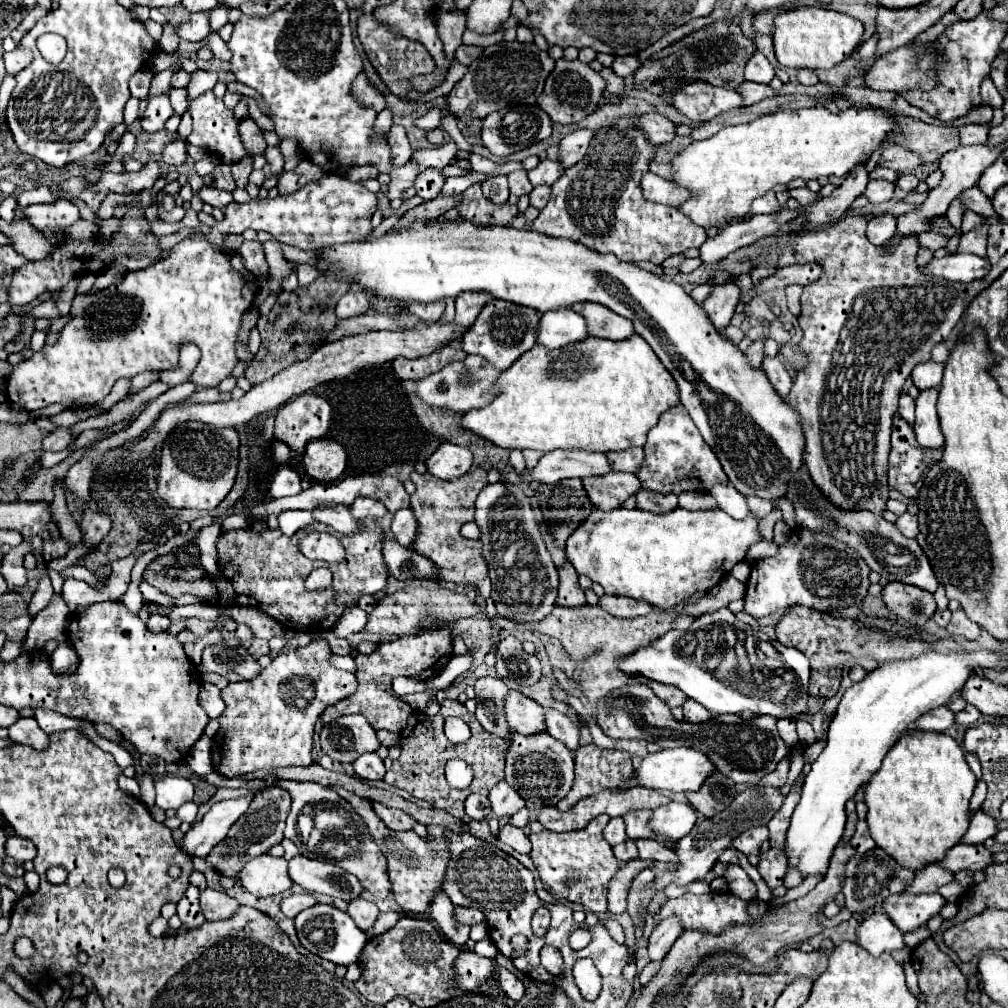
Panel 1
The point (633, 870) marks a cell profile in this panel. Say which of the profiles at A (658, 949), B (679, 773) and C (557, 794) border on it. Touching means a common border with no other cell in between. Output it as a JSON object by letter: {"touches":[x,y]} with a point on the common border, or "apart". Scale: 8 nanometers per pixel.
{"A":"apart","B":"apart","C":"apart"}

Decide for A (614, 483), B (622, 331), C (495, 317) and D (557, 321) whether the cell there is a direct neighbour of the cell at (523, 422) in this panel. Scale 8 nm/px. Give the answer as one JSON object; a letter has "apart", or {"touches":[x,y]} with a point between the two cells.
{"A":"apart","B":{"touches":[611,339]},"C":{"touches":[518,357]},"D":{"touches":[560,347]}}

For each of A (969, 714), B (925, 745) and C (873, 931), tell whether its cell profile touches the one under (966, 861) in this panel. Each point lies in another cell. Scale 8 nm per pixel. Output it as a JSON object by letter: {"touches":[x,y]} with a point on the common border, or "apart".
{"A":"apart","B":{"touches":[947,851]},"C":"apart"}

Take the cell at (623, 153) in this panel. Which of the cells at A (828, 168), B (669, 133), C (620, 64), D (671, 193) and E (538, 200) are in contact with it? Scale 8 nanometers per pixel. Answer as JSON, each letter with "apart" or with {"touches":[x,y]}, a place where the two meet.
{"A":{"touches":[691,219]},"B":{"touches":[644,133]},"C":"apart","D":{"touches":[652,201]},"E":{"touches":[548,199]}}

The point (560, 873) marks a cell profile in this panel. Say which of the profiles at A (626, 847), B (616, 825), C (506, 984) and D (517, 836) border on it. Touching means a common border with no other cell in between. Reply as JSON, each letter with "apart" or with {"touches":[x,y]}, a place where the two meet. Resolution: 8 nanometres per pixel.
{"A":{"touches":[615,856]},"B":{"touches":[603,836]},"C":"apart","D":{"touches":[530,844]}}

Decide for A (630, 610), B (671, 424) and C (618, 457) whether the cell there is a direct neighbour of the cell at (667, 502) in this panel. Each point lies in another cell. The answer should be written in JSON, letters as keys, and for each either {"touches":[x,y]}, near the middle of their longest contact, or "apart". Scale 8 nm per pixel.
{"A":"apart","B":{"touches":[658,493]},"C":"apart"}

